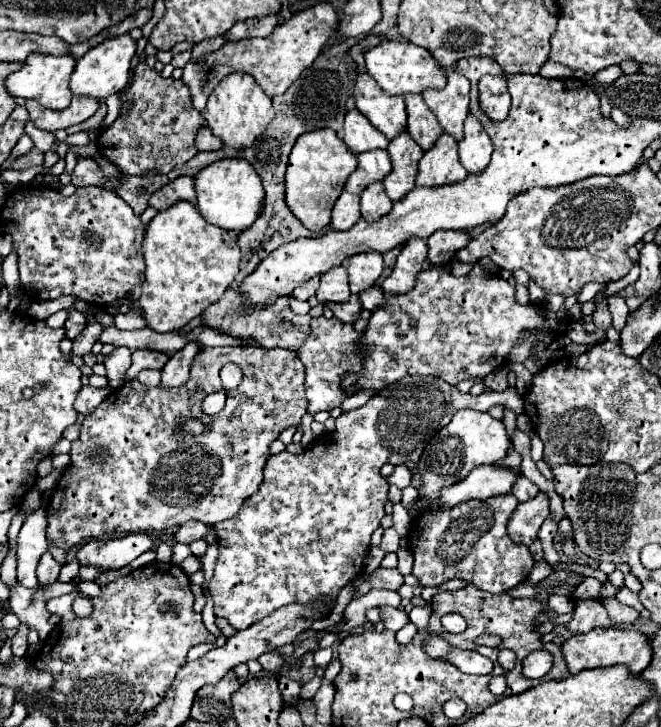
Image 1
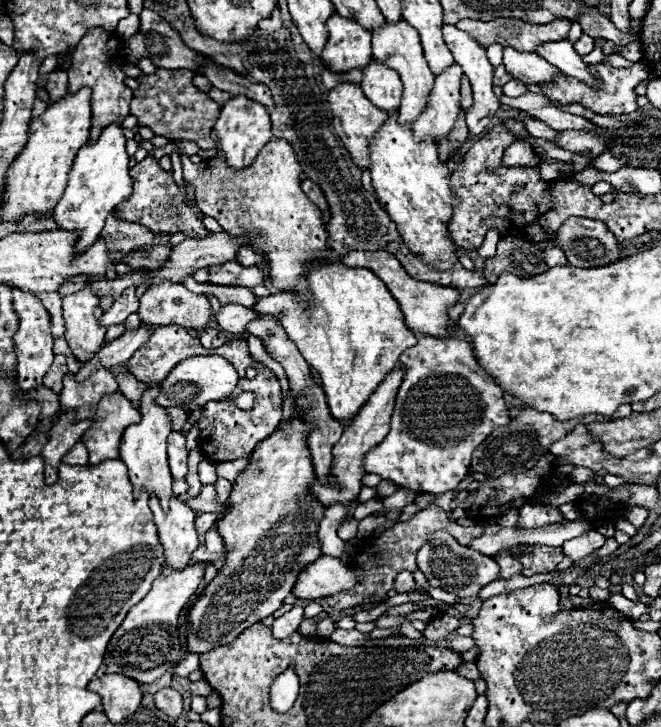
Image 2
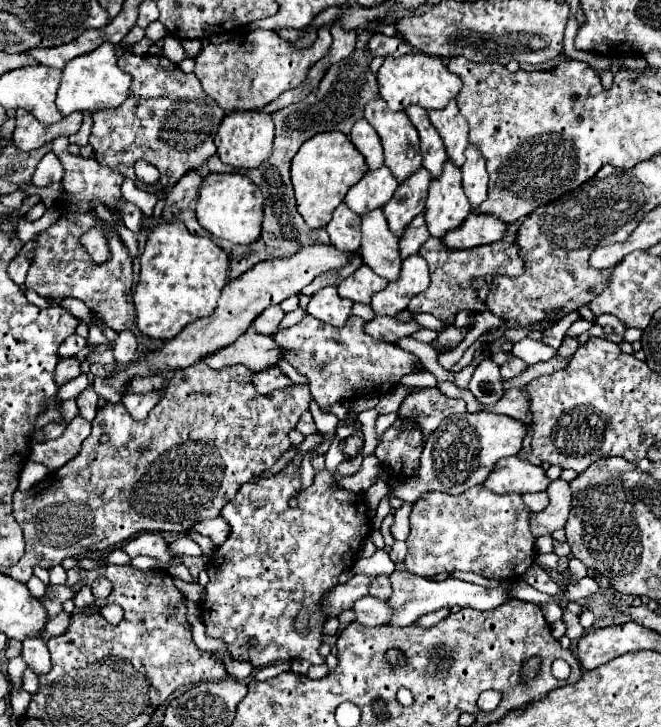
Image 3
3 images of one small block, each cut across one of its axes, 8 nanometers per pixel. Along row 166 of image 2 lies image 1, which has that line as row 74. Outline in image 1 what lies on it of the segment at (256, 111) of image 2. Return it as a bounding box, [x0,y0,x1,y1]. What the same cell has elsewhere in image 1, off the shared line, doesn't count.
[202,72,274,150]

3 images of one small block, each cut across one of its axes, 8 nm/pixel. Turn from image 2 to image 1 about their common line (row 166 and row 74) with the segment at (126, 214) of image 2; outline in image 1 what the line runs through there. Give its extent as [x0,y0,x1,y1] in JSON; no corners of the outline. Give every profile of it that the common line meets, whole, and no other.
[98,62,206,174]

